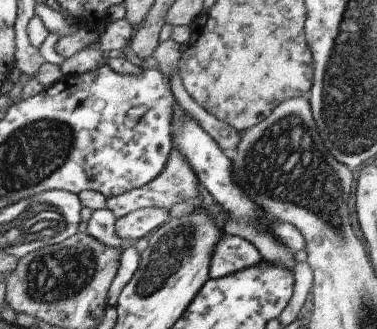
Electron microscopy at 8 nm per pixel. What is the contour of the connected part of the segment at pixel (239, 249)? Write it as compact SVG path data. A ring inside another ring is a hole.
M223 233L216 242L209 263L210 279L232 275L262 261L258 250L245 239Z

